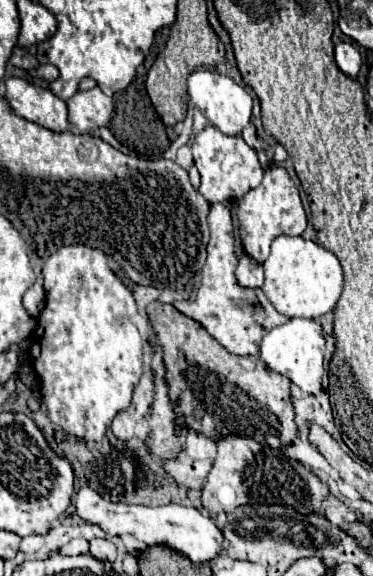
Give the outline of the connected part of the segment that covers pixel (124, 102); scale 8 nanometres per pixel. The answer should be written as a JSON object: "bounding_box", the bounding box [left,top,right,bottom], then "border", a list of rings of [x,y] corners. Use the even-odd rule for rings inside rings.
{"bounding_box":[112,80,170,156],"border":[[[134,80],[130,84],[130,88],[126,88],[123,91],[119,91],[114,95],[115,110],[112,119],[113,132],[117,140],[123,145],[127,146],[130,150],[136,152],[138,148],[139,155],[142,156],[156,156],[156,154],[164,154],[165,150],[168,150],[170,145],[170,136],[167,135],[167,128],[156,114],[144,86],[142,86],[142,80]],[[124,112],[126,112],[126,118],[124,118]],[[132,130],[134,130],[134,138],[136,138],[136,146],[132,142]]]}

